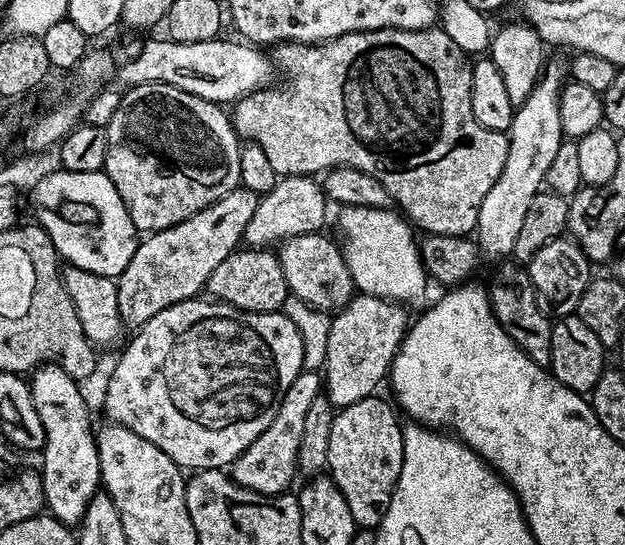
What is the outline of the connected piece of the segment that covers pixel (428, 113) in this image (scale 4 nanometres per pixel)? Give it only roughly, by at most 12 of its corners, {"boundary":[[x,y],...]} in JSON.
{"boundary":[[442,27],[276,44],[234,101],[276,177],[373,174],[474,233],[507,136]]}

